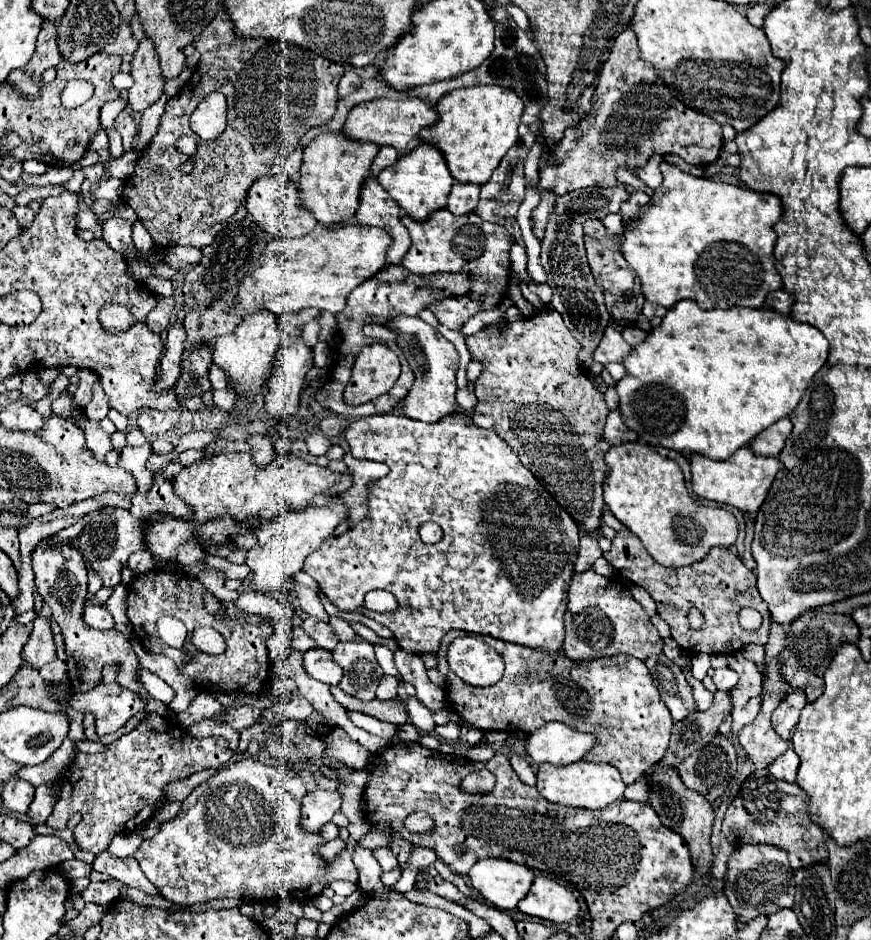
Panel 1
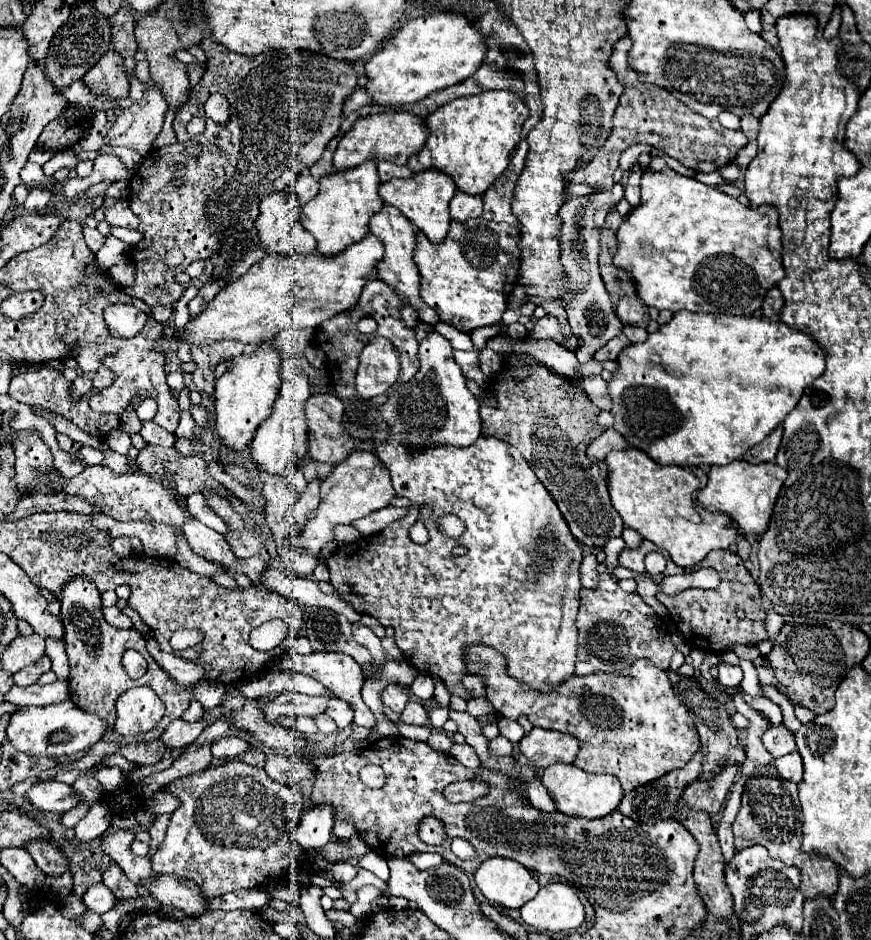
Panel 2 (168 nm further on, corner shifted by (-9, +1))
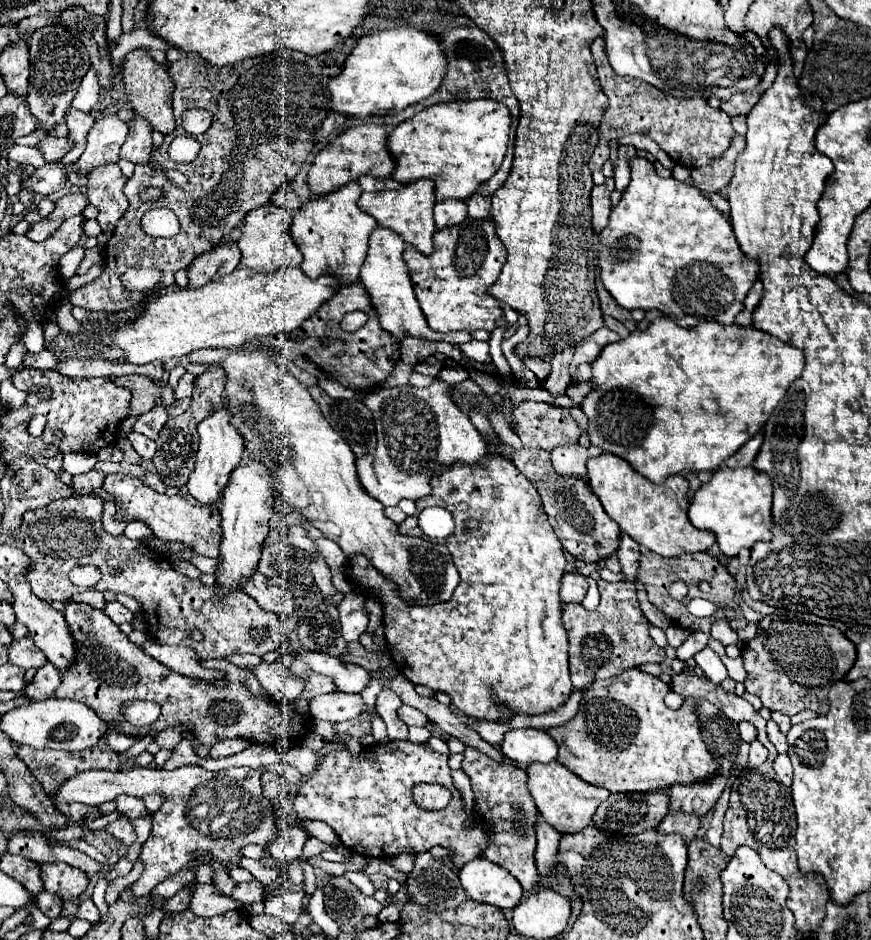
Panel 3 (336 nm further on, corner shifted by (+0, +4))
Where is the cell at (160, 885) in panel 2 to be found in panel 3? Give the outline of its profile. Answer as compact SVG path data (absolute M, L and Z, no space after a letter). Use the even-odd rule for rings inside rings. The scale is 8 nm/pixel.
M193 884L195 892L189 904L189 910L193 910L193 914L209 918L209 916L219 916L225 914L229 910L243 910L245 912L245 904L239 900L233 900L231 896L223 896L223 892L219 892L219 888L209 886L209 884Z

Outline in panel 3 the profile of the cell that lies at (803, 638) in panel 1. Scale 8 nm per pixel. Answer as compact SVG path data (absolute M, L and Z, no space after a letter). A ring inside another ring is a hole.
M763 616L757 624L757 636L743 646L741 658L747 670L745 690L761 698L771 712L795 716L809 708L819 716L829 712L827 692L835 680L843 680L855 664L855 646L833 626L797 624L781 616Z

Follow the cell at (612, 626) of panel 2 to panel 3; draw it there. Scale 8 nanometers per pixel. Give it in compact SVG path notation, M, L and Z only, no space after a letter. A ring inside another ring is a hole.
M599 580L601 602L595 610L585 610L581 604L567 604L563 610L563 626L569 636L569 670L577 690L601 678L619 676L627 668L647 662L663 662L665 650L649 636L649 622L643 616L633 582L605 582Z

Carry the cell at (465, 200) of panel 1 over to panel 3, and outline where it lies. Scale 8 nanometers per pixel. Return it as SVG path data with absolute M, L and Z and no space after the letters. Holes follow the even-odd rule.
M443 200L435 204L437 230L461 224L467 218L467 204L463 200Z

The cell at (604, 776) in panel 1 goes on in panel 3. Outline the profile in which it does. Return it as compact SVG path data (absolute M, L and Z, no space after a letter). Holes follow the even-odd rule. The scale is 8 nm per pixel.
M557 760L549 764L529 764L527 766L527 776L529 776L529 792L541 812L541 816L561 834L573 834L581 832L583 828L589 826L597 806L609 798L609 792L603 788L595 788L587 782L583 782L579 776L569 772L563 764Z

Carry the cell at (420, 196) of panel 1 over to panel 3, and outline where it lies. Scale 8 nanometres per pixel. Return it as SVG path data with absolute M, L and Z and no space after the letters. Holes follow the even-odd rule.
M417 180L413 184L403 186L401 190L383 190L383 192L363 192L357 200L357 206L373 216L379 226L393 230L397 236L403 238L409 246L417 248L425 256L433 252L433 234L435 234L435 222L433 222L433 206L435 206L435 188L431 180Z

